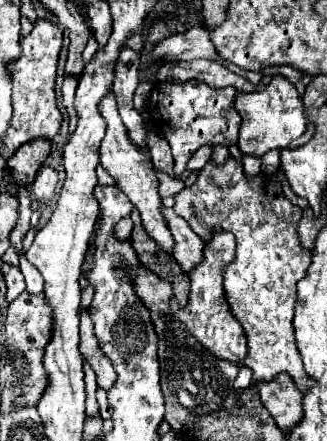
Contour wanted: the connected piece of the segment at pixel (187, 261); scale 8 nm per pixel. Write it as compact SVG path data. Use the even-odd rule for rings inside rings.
M162 205L162 215L168 223L172 237L176 239L176 243L172 247L172 255L180 263L184 273L188 273L192 267L202 263L204 241L190 229L190 225L174 209L164 209L164 205Z

